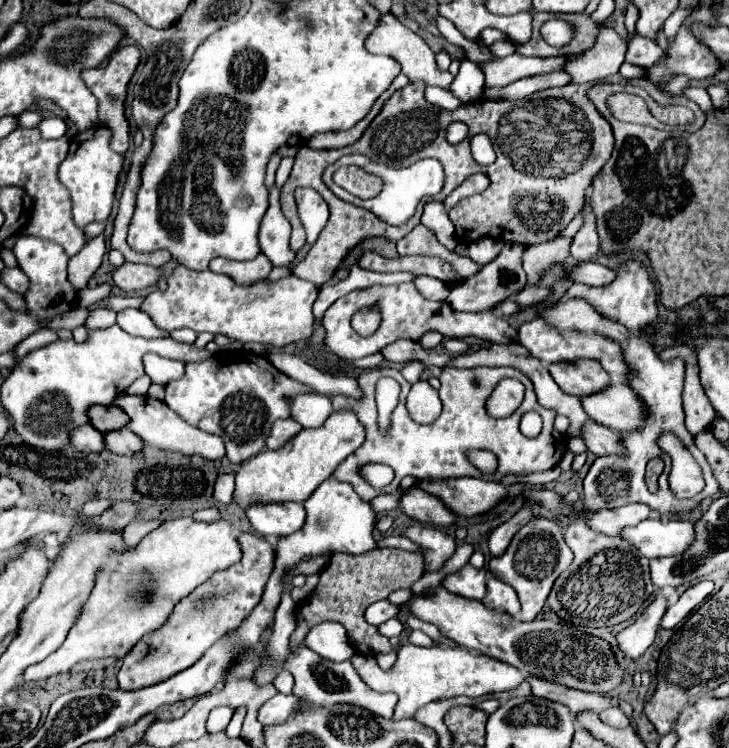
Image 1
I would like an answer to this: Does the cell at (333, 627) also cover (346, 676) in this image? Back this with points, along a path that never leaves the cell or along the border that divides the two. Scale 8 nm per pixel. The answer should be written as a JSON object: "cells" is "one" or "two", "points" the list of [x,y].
{"cells":"two","points":[[304,641],[313,652],[316,652],[325,660],[344,662],[351,659]]}

